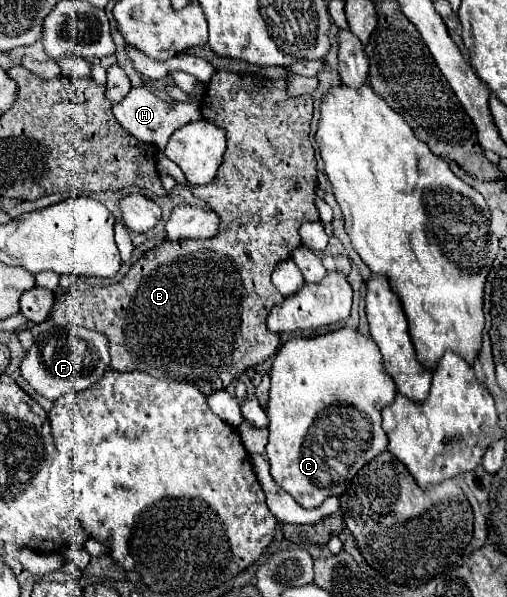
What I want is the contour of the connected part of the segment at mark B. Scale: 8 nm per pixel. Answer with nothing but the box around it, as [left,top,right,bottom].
[50,71,318,395]

